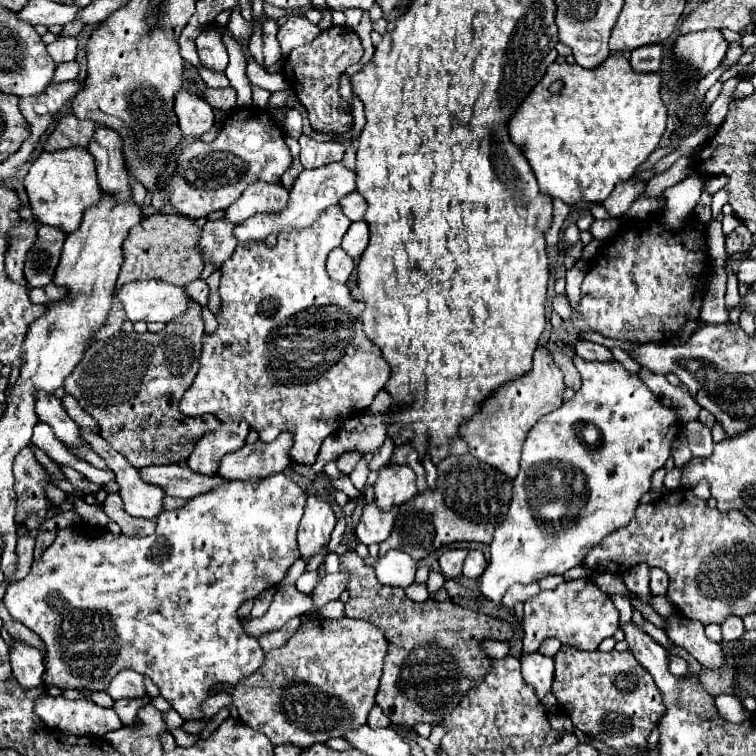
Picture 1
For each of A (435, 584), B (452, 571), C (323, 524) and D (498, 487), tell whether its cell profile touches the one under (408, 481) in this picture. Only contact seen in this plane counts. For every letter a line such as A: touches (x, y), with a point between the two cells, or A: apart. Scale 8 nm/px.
A: apart
B: apart
C: apart
D: touches (408, 500)

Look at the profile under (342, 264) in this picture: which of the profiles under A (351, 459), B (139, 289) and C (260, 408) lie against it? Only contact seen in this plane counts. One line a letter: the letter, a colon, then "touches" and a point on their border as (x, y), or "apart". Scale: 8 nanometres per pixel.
A: apart
B: apart
C: touches (327, 271)

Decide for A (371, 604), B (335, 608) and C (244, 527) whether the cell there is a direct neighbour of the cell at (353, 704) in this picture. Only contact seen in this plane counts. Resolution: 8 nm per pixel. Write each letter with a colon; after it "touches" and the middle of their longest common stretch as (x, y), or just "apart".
A: touches (385, 655)
B: touches (331, 618)
C: touches (250, 674)

